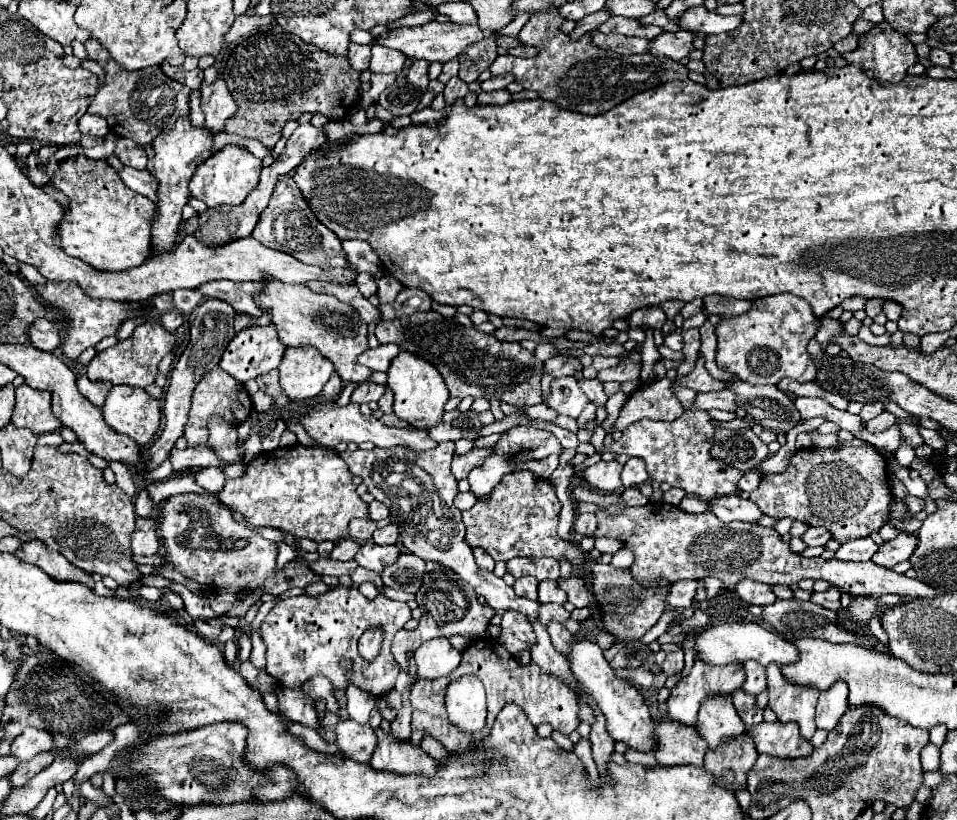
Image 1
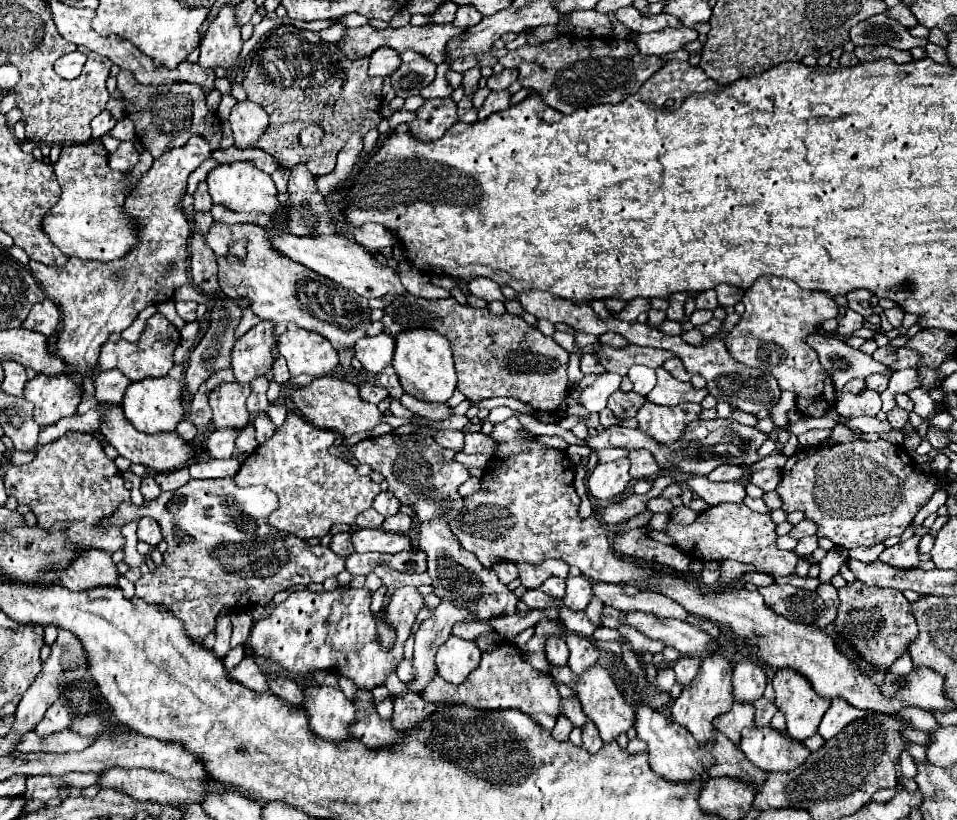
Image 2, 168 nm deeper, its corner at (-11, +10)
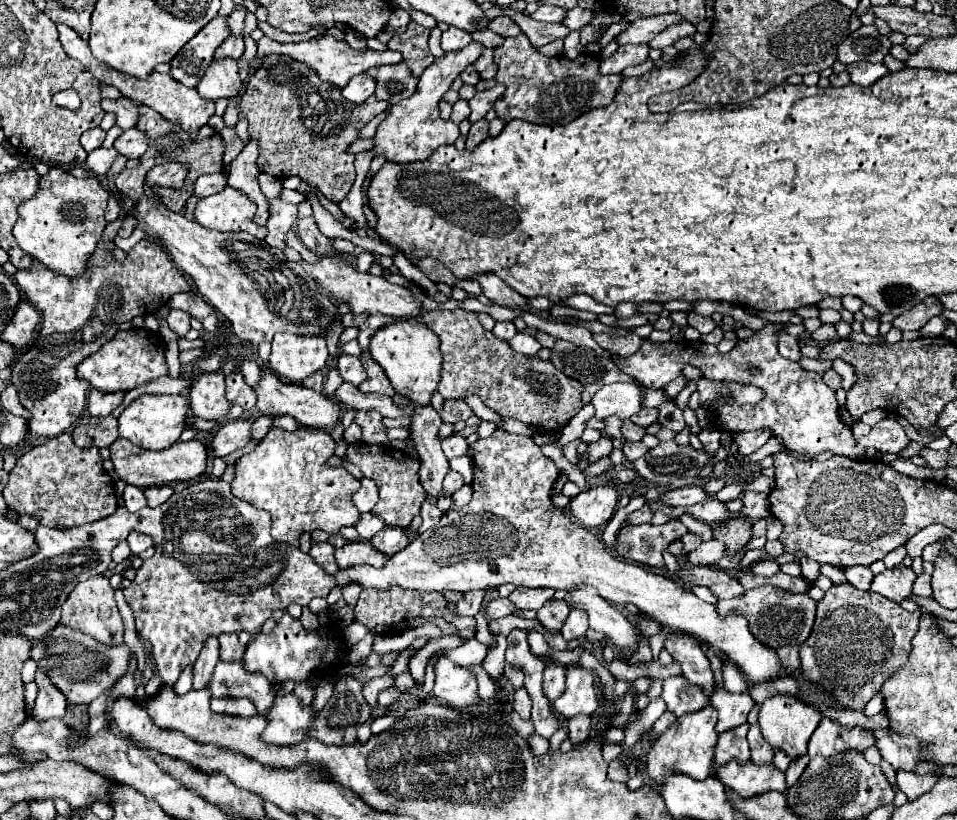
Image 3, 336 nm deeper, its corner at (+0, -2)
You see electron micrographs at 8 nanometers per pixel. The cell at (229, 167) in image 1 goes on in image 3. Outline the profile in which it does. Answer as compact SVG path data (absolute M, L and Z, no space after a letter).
M225 187L221 193L201 199L195 207L193 219L215 231L247 231L259 241L265 239L267 229L253 223L255 203L245 195L239 195L233 187Z

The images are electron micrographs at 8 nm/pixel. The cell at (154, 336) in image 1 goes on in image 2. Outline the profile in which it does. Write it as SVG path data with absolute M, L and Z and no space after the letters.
M156 313L148 319L144 333L136 343L128 343L124 339L120 341L106 341L100 347L100 357L98 357L98 369L108 371L108 369L120 369L130 381L142 381L146 377L166 377L166 373L174 367L172 353L176 345L180 343L180 333L178 329L162 315Z

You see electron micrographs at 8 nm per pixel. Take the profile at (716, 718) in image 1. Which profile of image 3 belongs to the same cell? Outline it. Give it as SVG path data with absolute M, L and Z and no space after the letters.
M745 723L743 727L735 727L735 729L719 735L717 747L715 747L715 765L725 765L733 759L739 763L749 761L747 731L749 731L749 725Z

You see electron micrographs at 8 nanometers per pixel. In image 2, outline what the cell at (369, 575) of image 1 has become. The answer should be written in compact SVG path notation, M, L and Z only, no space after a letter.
M376 567L374 573L382 579L382 583L386 585L388 589L388 597L398 589L398 587L404 587L404 585L430 585L430 577L426 573L422 575L408 575L408 573L398 573L390 567Z

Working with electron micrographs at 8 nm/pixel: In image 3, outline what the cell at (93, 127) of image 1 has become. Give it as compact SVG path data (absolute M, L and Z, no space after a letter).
M97 127L97 129L89 129L89 131L85 131L83 135L81 135L81 145L83 145L83 149L87 151L87 153L91 153L93 149L97 149L97 147L101 147L103 145L103 139L105 139L105 131L101 129L101 127Z

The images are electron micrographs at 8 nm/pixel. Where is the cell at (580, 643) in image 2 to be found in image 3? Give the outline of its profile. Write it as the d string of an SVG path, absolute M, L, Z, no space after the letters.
M577 665L567 667L567 687L563 695L553 703L553 709L565 719L579 713L593 715L599 709L593 673Z

